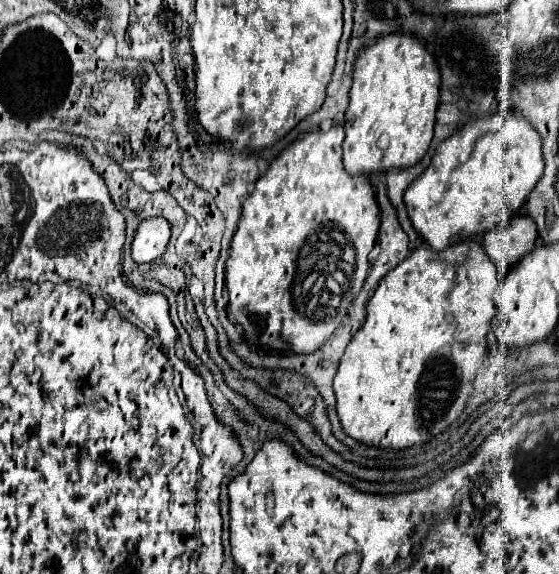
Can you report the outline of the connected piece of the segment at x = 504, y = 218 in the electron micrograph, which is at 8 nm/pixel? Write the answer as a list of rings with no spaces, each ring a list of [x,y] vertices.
[[[517,111],[495,113],[491,117],[481,117],[463,125],[455,135],[447,137],[439,147],[435,157],[431,159],[429,169],[407,187],[405,201],[409,219],[415,231],[431,245],[433,251],[443,251],[463,239],[471,239],[479,233],[487,233],[489,229],[507,223],[519,207],[527,201],[529,193],[537,185],[543,175],[543,149],[541,137],[531,127],[531,123],[519,115]]]

